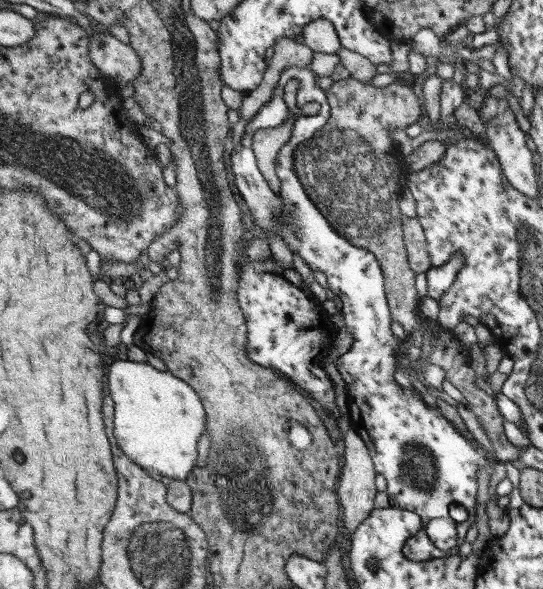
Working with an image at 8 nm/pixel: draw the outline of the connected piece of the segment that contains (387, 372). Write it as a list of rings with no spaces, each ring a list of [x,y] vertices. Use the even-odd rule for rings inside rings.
[[[291,66],[280,73],[271,99],[245,123],[243,138],[241,138],[241,142],[237,144],[237,147],[235,149],[232,147],[229,148],[231,151],[229,152],[229,170],[232,171],[231,177],[234,179],[234,184],[240,197],[249,211],[254,214],[255,219],[253,221],[263,230],[265,239],[269,237],[269,234],[279,235],[283,239],[287,251],[291,255],[299,256],[307,263],[311,271],[314,269],[321,271],[326,277],[329,289],[341,299],[339,303],[342,305],[341,314],[345,323],[344,328],[353,334],[353,342],[350,348],[334,361],[334,364],[346,387],[347,413],[351,428],[361,438],[361,441],[363,441],[365,447],[368,449],[376,473],[385,478],[385,493],[387,494],[388,505],[412,511],[420,517],[420,528],[417,530],[417,533],[414,533],[402,545],[403,557],[411,561],[427,561],[445,558],[449,555],[458,555],[457,549],[463,543],[465,533],[467,533],[467,529],[469,529],[475,515],[475,489],[477,489],[475,473],[477,473],[477,469],[482,467],[490,474],[492,468],[487,465],[485,449],[481,444],[477,443],[473,445],[473,443],[470,443],[441,415],[437,407],[427,406],[423,402],[423,398],[417,395],[413,387],[407,385],[403,379],[398,379],[393,375],[395,367],[398,366],[399,362],[403,362],[402,352],[407,340],[396,338],[393,336],[391,330],[389,330],[392,321],[384,292],[384,279],[378,261],[375,260],[375,257],[369,251],[348,243],[347,240],[331,227],[330,223],[326,221],[322,213],[317,211],[317,208],[311,202],[311,199],[317,199],[317,197],[313,197],[313,193],[301,185],[299,175],[295,176],[295,173],[293,173],[294,163],[292,163],[292,155],[294,149],[301,140],[308,138],[313,132],[321,129],[329,117],[329,106],[326,95],[315,84],[314,76],[315,73],[308,67]],[[295,77],[305,83],[305,87],[299,87],[299,89],[311,95],[305,101],[317,101],[317,103],[321,103],[321,111],[317,115],[300,115],[294,119],[289,131],[288,141],[279,148],[275,156],[275,175],[280,184],[279,193],[275,194],[271,192],[265,179],[263,179],[261,173],[257,170],[255,158],[251,151],[251,137],[259,129],[269,129],[269,127],[281,125],[288,117],[289,110],[281,95],[283,95],[283,85],[289,79],[295,79]],[[447,517],[455,521],[457,545],[451,547],[449,551],[439,551],[425,537],[425,525],[427,525],[430,519]]]

